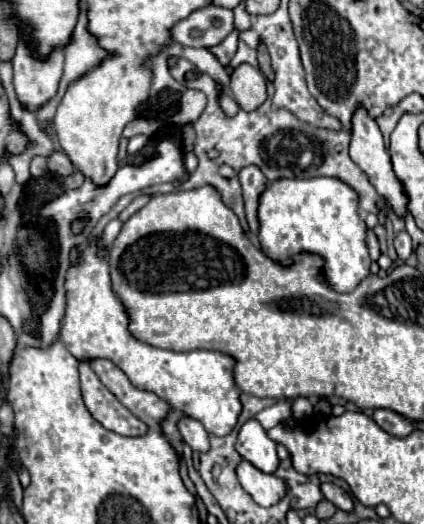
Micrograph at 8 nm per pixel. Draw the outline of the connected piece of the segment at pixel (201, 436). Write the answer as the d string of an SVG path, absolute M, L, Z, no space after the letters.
M182 417L178 421L178 431L182 435L182 439L194 449L194 451L208 451L210 443L208 443L208 433L204 429L204 425L192 417Z

